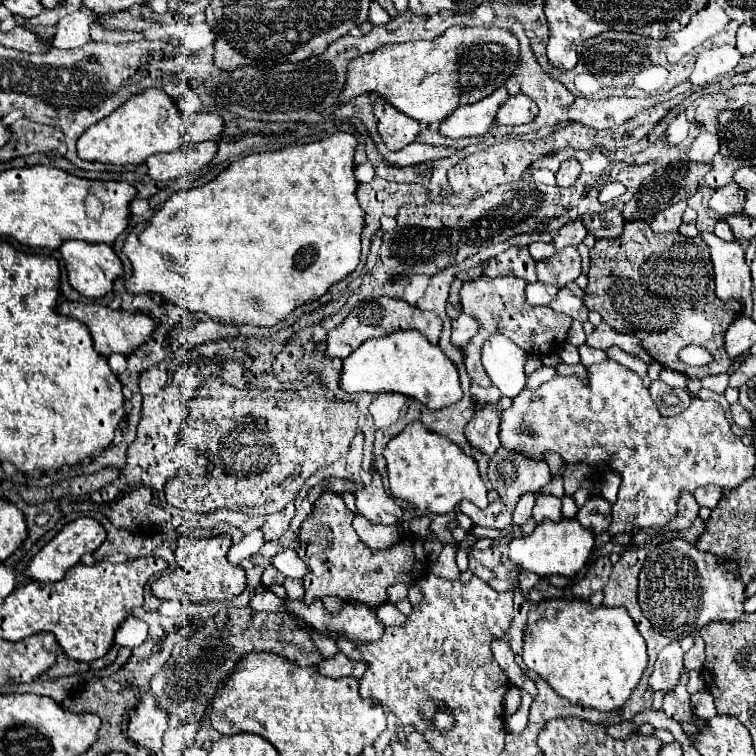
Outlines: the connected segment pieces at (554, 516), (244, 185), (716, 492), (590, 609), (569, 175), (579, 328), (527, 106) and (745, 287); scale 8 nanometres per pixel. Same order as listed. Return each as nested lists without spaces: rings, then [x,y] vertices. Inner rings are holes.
[[[539,496],[533,508],[533,520],[541,524],[543,520],[553,520],[559,522],[561,516],[561,500],[555,496]]]
[[[335,132],[333,136],[321,140],[321,142],[313,142],[313,144],[301,144],[301,146],[289,146],[283,150],[275,150],[275,152],[259,152],[259,154],[251,154],[245,156],[233,164],[229,164],[217,178],[213,178],[209,184],[199,186],[199,188],[191,188],[191,190],[183,190],[173,194],[153,216],[149,222],[145,222],[143,226],[135,226],[125,244],[123,244],[123,254],[131,260],[133,272],[131,276],[125,280],[125,290],[129,294],[159,294],[163,300],[173,302],[189,312],[205,312],[211,316],[213,322],[219,324],[231,324],[231,326],[277,326],[281,320],[285,320],[295,308],[303,306],[303,304],[311,304],[315,300],[319,300],[333,284],[341,282],[343,278],[347,278],[359,264],[359,256],[361,256],[361,228],[363,228],[363,208],[357,202],[355,190],[357,190],[357,180],[353,176],[353,154],[355,154],[355,146],[357,140],[353,134],[347,132]]]
[[[703,486],[703,488],[695,490],[693,496],[695,496],[699,506],[707,506],[709,510],[713,510],[717,506],[717,502],[721,500],[721,488],[717,488],[717,486]]]
[[[543,600],[527,620],[523,662],[559,696],[601,712],[621,708],[637,688],[649,656],[643,636],[623,608],[595,608],[589,600]]]
[[[565,160],[557,172],[559,186],[573,186],[581,174],[581,164],[577,160]]]
[[[573,320],[570,330],[568,332],[567,342],[579,347],[585,343],[586,333],[584,332],[583,325],[577,320]]]
[[[515,94],[507,102],[503,102],[503,106],[499,106],[493,124],[495,126],[519,126],[519,124],[527,124],[527,122],[535,120],[537,112],[539,110],[537,110],[535,102],[529,96]]]
[[[711,232],[701,234],[711,250],[715,266],[715,286],[719,300],[737,300],[743,306],[743,316],[751,316],[751,272],[745,262],[743,246],[739,242],[725,242]]]

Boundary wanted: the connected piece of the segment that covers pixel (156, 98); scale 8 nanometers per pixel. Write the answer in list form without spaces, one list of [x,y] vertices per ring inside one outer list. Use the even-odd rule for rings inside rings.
[[[149,88],[131,100],[125,102],[119,110],[103,118],[103,122],[95,122],[91,130],[85,130],[77,140],[77,154],[81,160],[89,162],[105,162],[105,164],[143,164],[151,154],[157,152],[175,152],[187,144],[187,136],[181,134],[183,114],[175,106],[175,102],[159,88]]]

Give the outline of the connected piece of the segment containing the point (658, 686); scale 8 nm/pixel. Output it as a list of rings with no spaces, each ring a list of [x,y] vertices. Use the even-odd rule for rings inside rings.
[[[673,642],[667,648],[663,648],[657,656],[655,670],[649,678],[649,692],[671,694],[679,684],[681,674],[683,674],[683,650],[679,642]]]

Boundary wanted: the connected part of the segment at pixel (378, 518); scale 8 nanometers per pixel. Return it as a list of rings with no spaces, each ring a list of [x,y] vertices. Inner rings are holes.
[[[373,470],[371,484],[361,486],[355,492],[355,496],[357,496],[359,514],[365,516],[371,524],[389,524],[389,526],[401,526],[403,524],[403,510],[385,492],[379,472]]]

